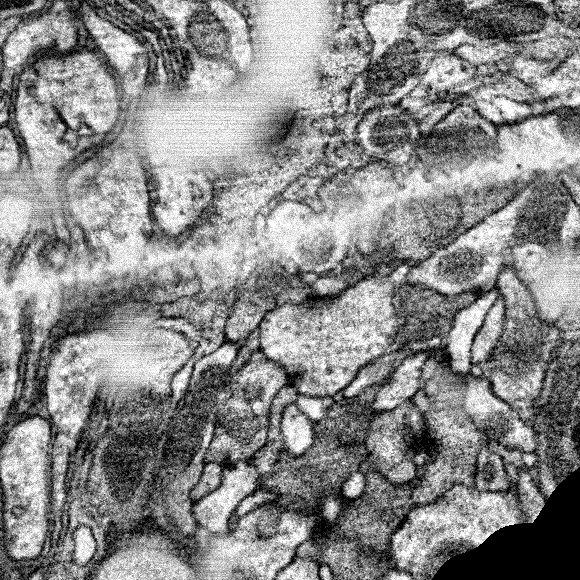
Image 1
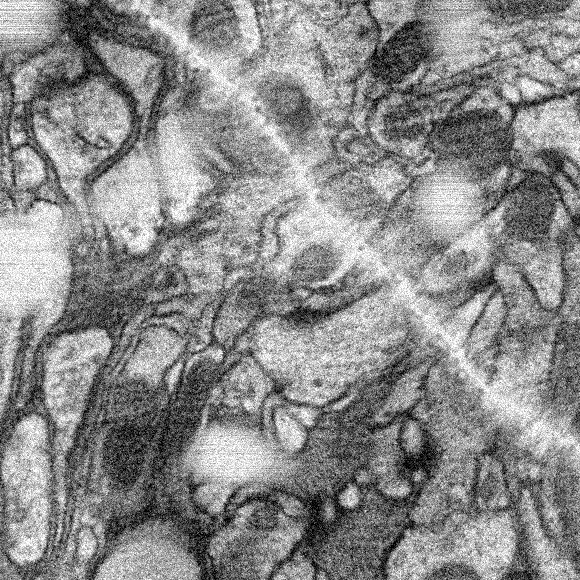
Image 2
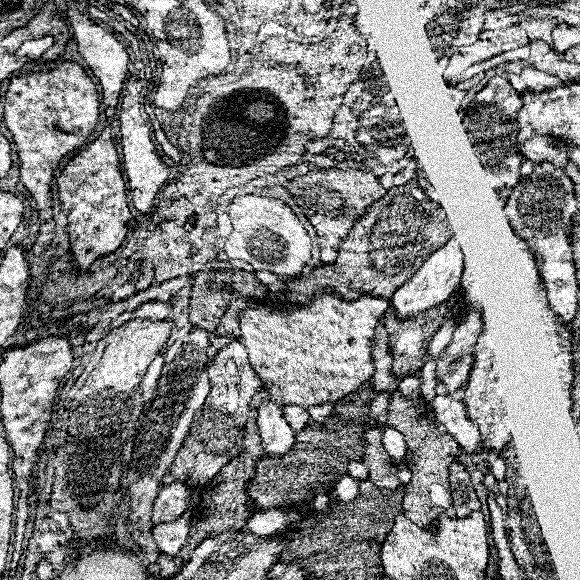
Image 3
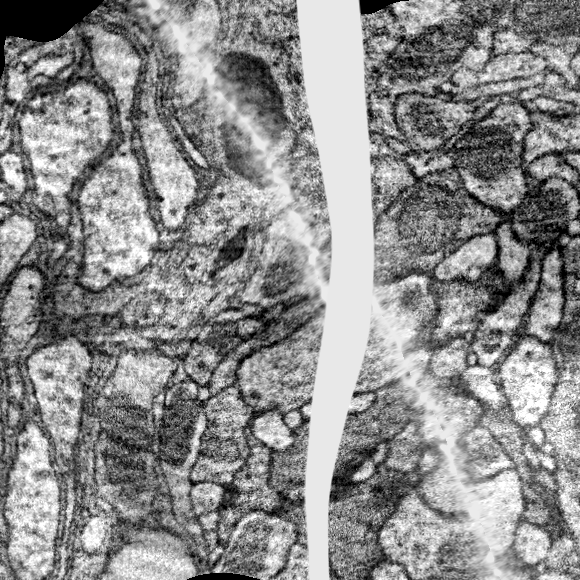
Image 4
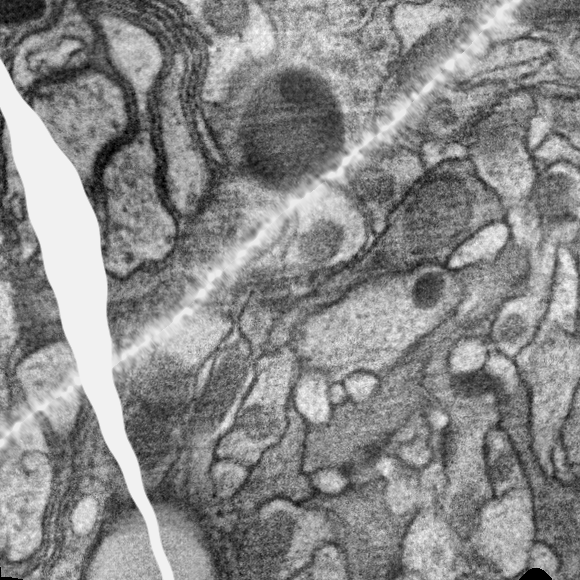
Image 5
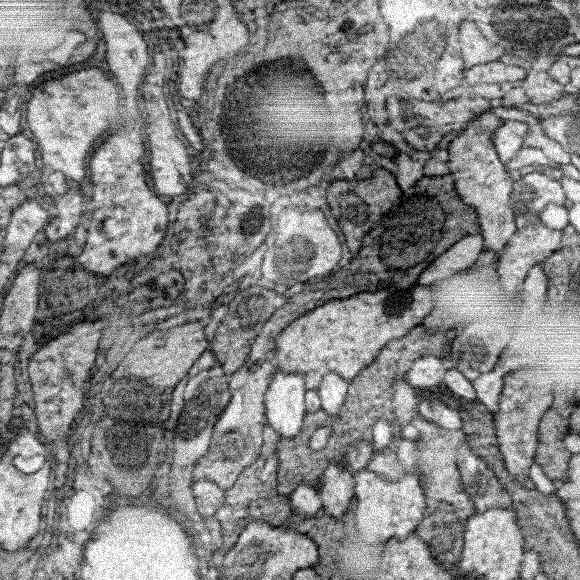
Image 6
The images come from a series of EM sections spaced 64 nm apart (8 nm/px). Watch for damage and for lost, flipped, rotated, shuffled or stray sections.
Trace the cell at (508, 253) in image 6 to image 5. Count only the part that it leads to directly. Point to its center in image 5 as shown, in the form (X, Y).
(518, 318)

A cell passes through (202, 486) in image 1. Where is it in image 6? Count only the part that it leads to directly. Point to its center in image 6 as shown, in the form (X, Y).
(208, 496)

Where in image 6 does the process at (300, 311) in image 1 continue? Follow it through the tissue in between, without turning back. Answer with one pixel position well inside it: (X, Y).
(344, 334)

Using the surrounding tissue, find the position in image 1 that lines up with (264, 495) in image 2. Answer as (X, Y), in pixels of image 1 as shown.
(267, 502)

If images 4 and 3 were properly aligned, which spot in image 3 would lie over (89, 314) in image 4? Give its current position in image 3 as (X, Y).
(72, 304)

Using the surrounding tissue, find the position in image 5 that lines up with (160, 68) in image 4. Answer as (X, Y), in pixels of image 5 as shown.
(189, 63)

